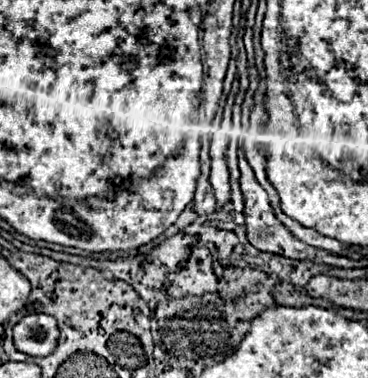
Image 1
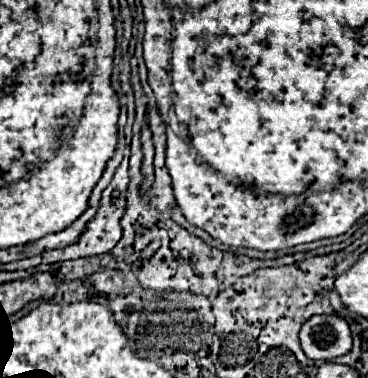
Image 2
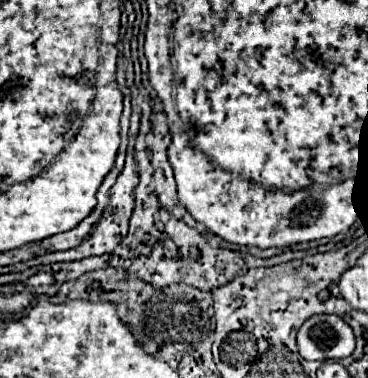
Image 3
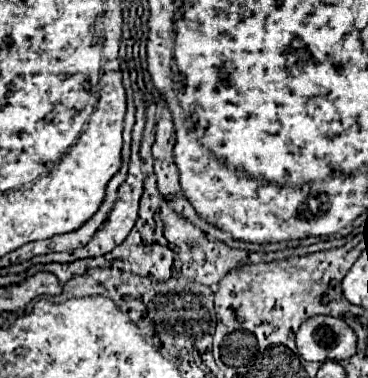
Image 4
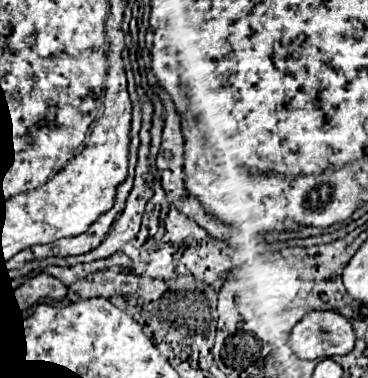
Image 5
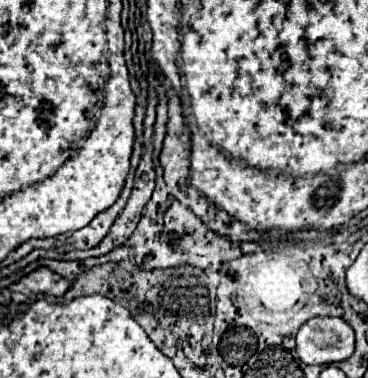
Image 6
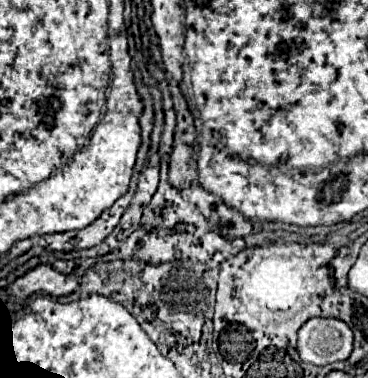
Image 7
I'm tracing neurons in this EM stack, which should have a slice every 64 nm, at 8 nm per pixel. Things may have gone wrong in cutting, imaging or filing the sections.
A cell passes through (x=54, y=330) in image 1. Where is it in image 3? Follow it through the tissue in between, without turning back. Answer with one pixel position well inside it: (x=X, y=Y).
(x=325, y=336)

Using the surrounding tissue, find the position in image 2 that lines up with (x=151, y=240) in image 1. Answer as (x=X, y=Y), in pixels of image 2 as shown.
(x=212, y=241)

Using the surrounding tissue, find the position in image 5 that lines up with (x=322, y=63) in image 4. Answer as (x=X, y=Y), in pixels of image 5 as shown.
(x=320, y=59)

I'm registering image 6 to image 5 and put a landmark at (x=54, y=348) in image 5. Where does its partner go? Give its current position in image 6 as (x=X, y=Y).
(x=52, y=344)

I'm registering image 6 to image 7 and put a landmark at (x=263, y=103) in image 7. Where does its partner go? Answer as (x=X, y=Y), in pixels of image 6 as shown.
(x=263, y=103)

